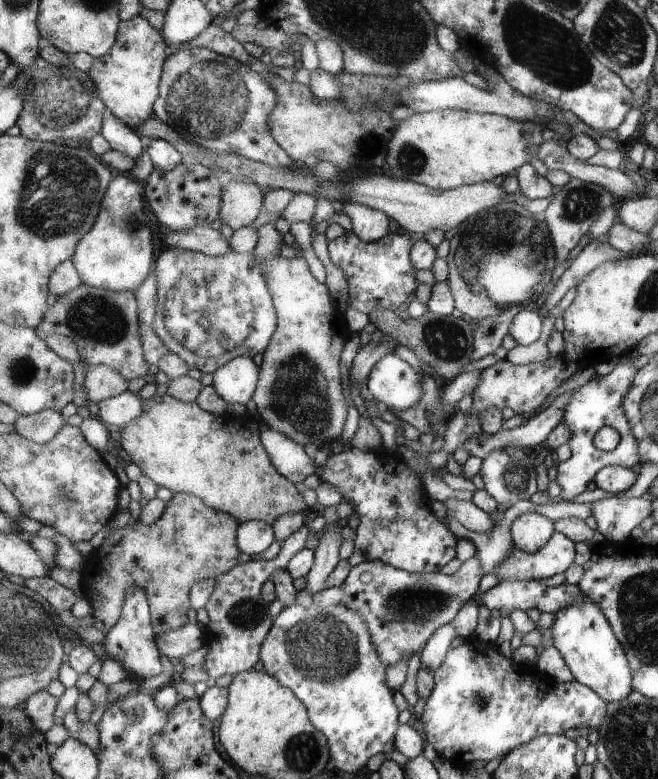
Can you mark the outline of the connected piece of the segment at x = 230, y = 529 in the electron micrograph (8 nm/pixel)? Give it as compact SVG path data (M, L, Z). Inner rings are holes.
M173 493L172 498L166 501L162 515L153 524L144 525L140 523L140 521L129 520L124 528L111 529L105 536L102 544L84 558L84 564L81 566L81 568L79 568L79 573L82 575L84 586L84 594L82 594L82 596L84 596L84 598L90 602L90 613L95 620L93 626L106 634L114 625L118 624L119 618L122 616L123 606L126 604L127 590L131 589L132 587L140 587L146 591L147 598L150 602L151 623L155 630L155 634L161 635L162 633L168 633L175 631L176 629L182 629L183 626L186 626L186 612L190 610L191 604L188 604L188 592L191 592L192 585L194 585L195 582L203 581L204 579L209 579L212 581L216 577L226 574L229 570L232 570L234 566L240 564L238 562L238 556L240 556L241 550L235 542L239 525L240 522L234 518L234 516L214 510L196 495Z

